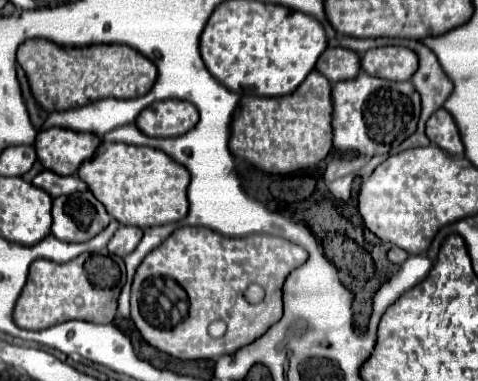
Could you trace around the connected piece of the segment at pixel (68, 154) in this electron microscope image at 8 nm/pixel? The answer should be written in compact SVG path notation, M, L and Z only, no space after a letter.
M45 129L35 139L35 153L39 163L59 175L73 175L79 165L93 157L99 139L91 133L77 133L71 129Z

